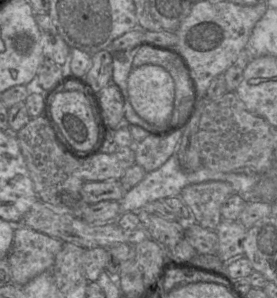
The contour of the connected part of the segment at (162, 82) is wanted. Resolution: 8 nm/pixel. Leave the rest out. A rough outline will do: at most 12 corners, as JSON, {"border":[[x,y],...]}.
{"border":[[159,65],[134,67],[129,101],[146,122],[173,130],[175,83]]}

